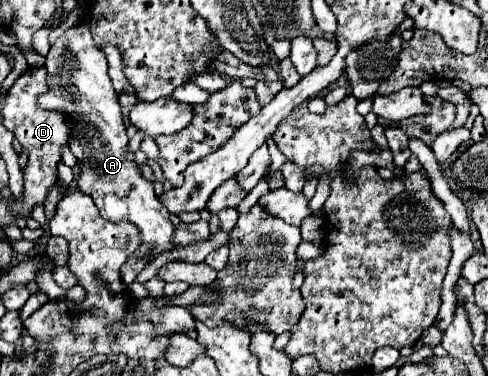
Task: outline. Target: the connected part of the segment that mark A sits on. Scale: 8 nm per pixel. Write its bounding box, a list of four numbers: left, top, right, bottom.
[38,25,174,259]

